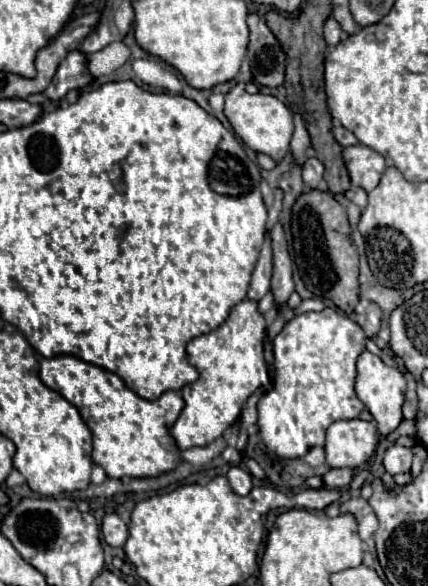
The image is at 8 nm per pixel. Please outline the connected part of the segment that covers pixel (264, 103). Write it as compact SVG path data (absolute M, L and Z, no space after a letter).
M238 83L230 93L226 95L226 105L224 105L224 115L228 117L232 129L236 135L254 151L262 151L270 155L274 161L280 161L286 151L290 149L290 139L294 133L294 123L292 123L292 113L290 109L278 101L272 95L250 95L244 91L244 85Z

